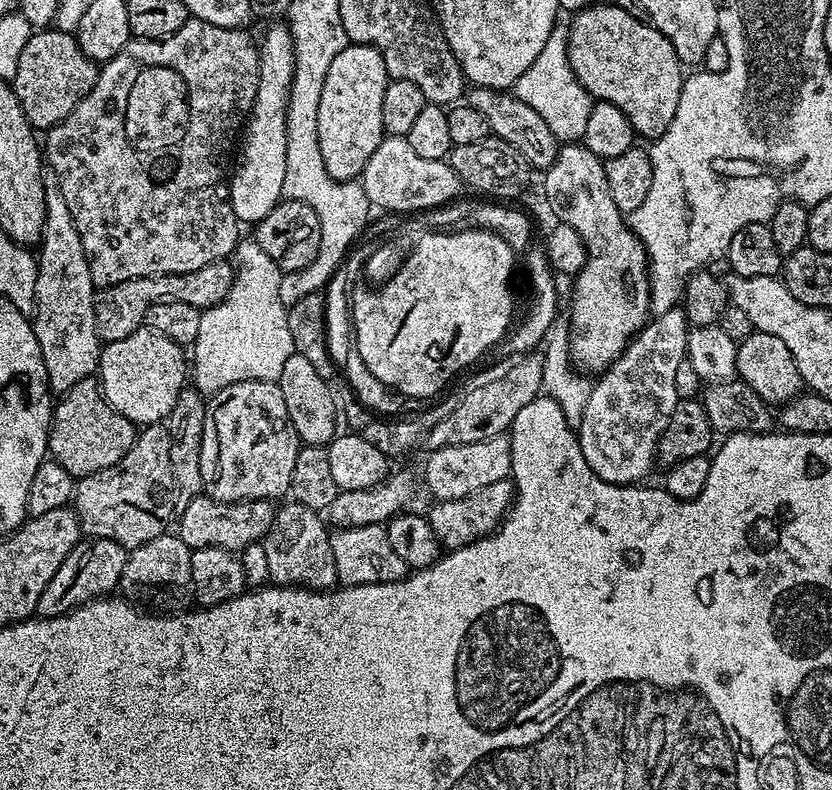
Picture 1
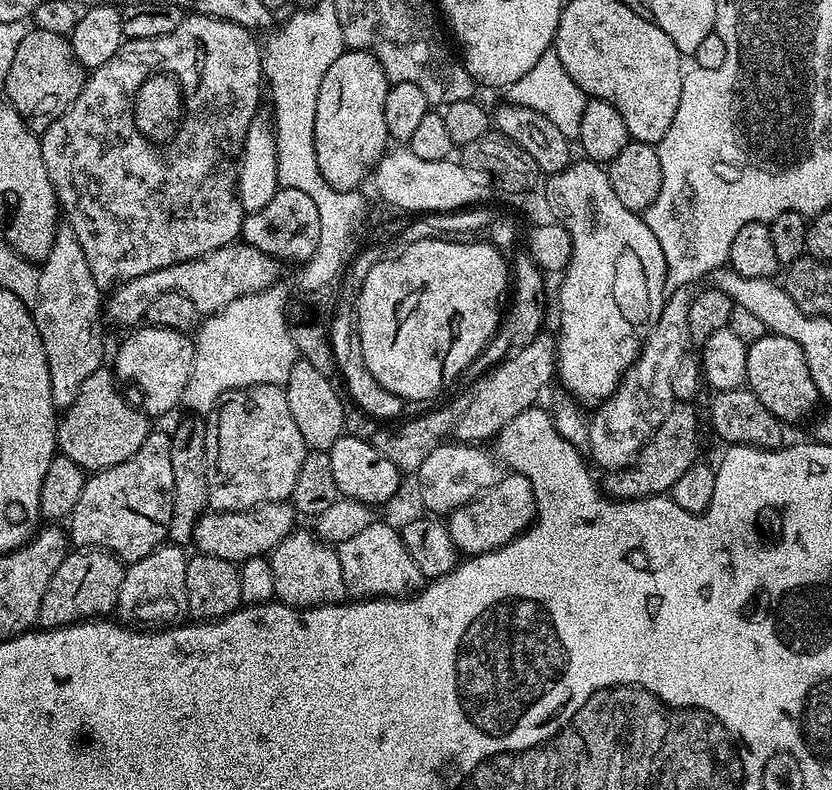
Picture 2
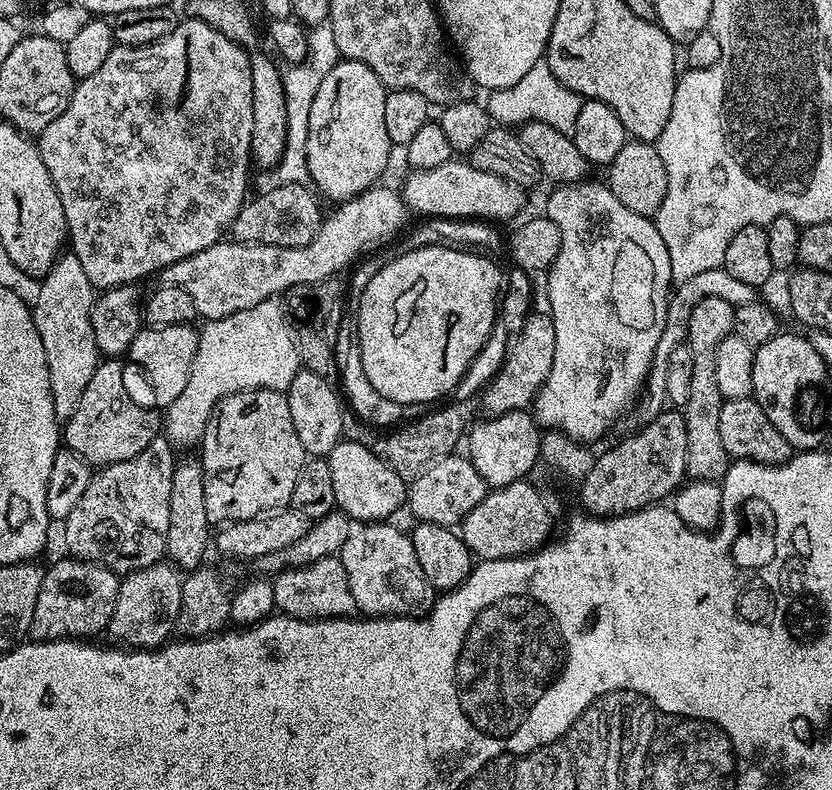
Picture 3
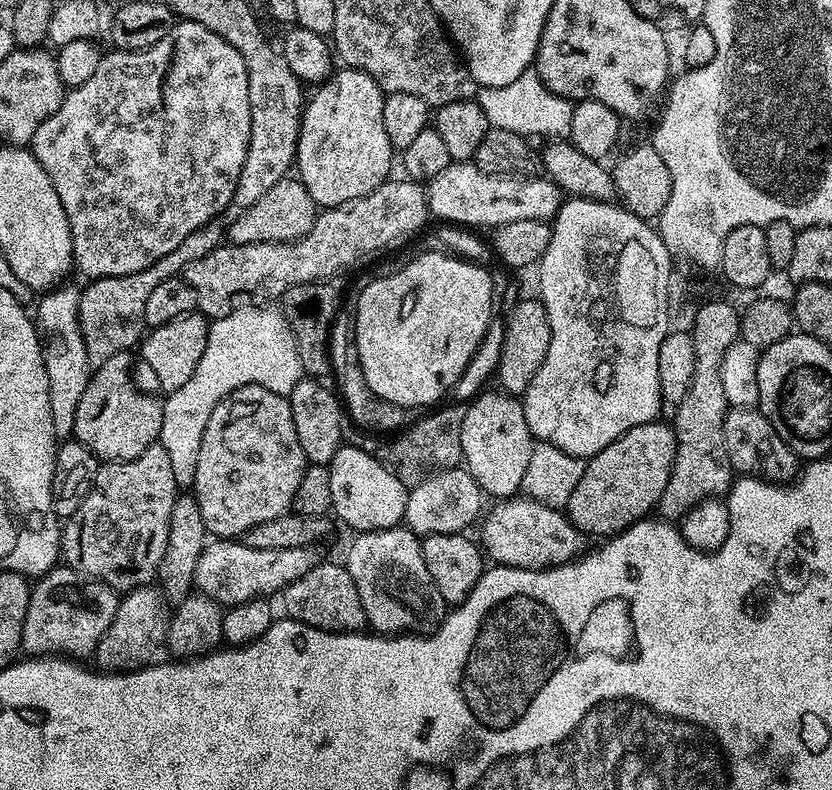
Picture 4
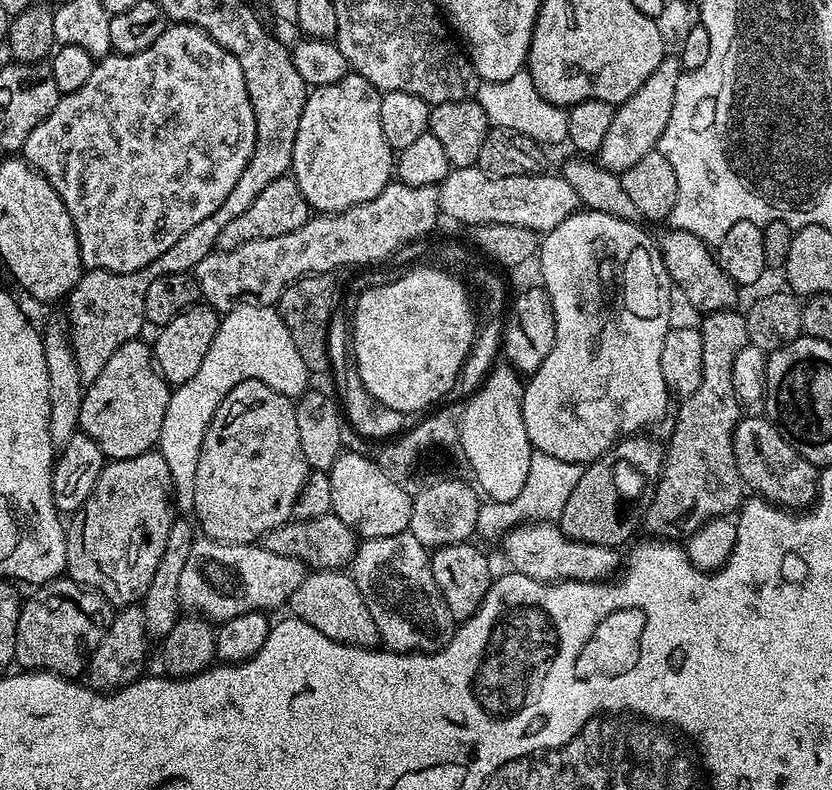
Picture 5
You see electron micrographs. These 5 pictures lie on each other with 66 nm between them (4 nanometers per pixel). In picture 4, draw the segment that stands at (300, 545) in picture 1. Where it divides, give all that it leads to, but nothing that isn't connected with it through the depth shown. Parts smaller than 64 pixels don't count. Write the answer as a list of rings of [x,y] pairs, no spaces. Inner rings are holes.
[[[321,562],[315,564],[302,578],[290,582],[282,593],[284,599],[283,615],[289,620],[297,620],[303,624],[309,624],[328,632],[358,632],[367,625],[366,610],[362,610],[362,598],[358,598],[358,589],[354,586],[354,578],[350,578],[347,567],[343,563],[327,564]]]

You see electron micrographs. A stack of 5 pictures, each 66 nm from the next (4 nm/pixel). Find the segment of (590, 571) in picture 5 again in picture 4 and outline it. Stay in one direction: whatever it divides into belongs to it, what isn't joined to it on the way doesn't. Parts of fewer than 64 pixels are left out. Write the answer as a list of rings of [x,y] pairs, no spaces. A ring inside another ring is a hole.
[[[517,494],[509,499],[501,499],[492,505],[494,505],[493,508],[489,512],[487,509],[486,515],[479,525],[481,528],[480,536],[478,535],[479,543],[489,561],[506,568],[538,568],[543,570],[552,568],[556,564],[567,564],[584,555],[586,551],[585,533],[578,531],[563,511],[540,501],[529,499],[524,494]]]

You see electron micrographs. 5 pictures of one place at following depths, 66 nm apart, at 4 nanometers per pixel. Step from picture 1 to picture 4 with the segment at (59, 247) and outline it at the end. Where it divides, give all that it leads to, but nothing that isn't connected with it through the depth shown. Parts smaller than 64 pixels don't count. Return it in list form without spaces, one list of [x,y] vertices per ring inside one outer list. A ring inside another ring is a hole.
[[[65,282],[51,292],[39,297],[40,305],[34,308],[34,323],[40,333],[44,379],[50,382],[50,418],[54,418],[54,434],[68,438],[74,430],[74,414],[78,414],[78,401],[86,391],[88,378],[94,369],[88,365],[86,342],[82,338],[82,326],[78,322],[78,302],[81,289],[72,282]]]

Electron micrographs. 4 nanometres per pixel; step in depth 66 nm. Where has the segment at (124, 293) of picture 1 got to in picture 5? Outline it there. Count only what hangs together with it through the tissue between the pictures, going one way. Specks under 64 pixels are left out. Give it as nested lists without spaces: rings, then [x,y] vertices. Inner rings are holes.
[[[389,182],[382,190],[382,194],[378,194],[374,198],[370,198],[366,202],[362,202],[358,206],[350,206],[346,210],[341,212],[329,212],[327,214],[313,215],[302,226],[298,226],[298,230],[290,230],[290,234],[278,234],[278,238],[258,238],[254,242],[246,242],[242,246],[238,246],[234,250],[229,252],[221,252],[219,250],[211,252],[206,258],[202,258],[202,262],[198,262],[198,266],[194,270],[194,275],[198,286],[200,287],[200,295],[203,303],[208,307],[216,309],[217,313],[223,314],[234,310],[240,304],[246,306],[272,306],[279,301],[282,293],[287,290],[289,284],[295,282],[295,280],[301,280],[303,276],[315,276],[318,272],[330,272],[335,273],[336,268],[352,268],[355,264],[368,264],[367,266],[379,266],[385,262],[391,261],[391,256],[399,250],[403,244],[408,244],[411,240],[420,240],[432,227],[436,224],[436,219],[441,219],[442,213],[440,210],[440,190],[435,184],[430,186],[406,186],[399,182]]]

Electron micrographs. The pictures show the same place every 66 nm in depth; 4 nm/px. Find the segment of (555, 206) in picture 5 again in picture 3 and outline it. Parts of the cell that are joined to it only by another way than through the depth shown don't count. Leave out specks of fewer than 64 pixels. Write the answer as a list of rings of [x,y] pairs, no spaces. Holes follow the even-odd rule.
[[[453,158],[442,166],[434,166],[434,170],[412,170],[407,174],[408,181],[402,187],[404,202],[413,213],[421,212],[424,218],[475,218],[485,222],[500,222],[496,220],[508,220],[518,215],[524,204],[525,189],[521,185],[503,180],[501,176],[486,174],[464,158]]]

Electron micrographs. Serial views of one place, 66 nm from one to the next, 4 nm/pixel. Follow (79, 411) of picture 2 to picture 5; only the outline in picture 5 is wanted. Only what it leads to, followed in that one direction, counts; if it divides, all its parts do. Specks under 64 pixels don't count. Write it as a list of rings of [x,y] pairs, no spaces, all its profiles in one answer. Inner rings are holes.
[[[137,338],[118,346],[82,398],[79,431],[94,438],[109,461],[138,458],[138,454],[151,452],[160,443],[162,418],[166,418],[172,388],[154,363],[153,349],[142,341]]]

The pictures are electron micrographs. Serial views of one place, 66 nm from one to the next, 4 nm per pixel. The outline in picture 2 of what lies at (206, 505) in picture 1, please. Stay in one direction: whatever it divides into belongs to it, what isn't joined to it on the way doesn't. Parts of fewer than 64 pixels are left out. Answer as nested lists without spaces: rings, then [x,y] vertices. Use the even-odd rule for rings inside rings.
[[[279,500],[269,504],[259,504],[253,508],[247,508],[241,512],[218,512],[215,510],[205,511],[196,519],[194,534],[191,543],[196,544],[195,551],[206,556],[217,556],[223,560],[233,562],[243,562],[249,560],[252,556],[268,556],[276,547],[282,538],[286,538],[297,527],[298,513],[291,503]]]

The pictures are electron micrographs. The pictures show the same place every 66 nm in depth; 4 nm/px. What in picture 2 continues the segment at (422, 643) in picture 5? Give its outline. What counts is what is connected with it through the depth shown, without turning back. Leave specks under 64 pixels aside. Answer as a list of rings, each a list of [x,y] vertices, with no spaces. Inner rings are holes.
[[[374,522],[366,526],[366,530],[354,534],[347,542],[337,548],[338,562],[342,562],[342,578],[346,582],[348,596],[352,598],[375,598],[378,596],[395,596],[407,598],[425,583],[426,577],[414,558],[410,558],[410,550],[400,538],[400,533],[388,524]]]

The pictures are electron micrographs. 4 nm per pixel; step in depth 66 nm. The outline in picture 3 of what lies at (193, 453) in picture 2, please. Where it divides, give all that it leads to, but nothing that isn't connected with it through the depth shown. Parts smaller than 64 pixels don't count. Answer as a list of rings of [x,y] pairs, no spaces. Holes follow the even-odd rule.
[[[192,454],[177,459],[170,482],[170,526],[166,526],[164,551],[167,559],[181,570],[191,570],[205,563],[204,551],[210,548],[210,521],[206,514],[206,490],[202,462]]]

